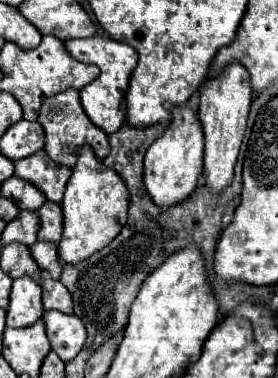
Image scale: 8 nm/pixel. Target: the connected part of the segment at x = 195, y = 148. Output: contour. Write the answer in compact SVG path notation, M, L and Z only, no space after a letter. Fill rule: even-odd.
M188 104L172 106L170 112L170 126L144 156L144 184L154 204L160 208L170 208L190 196L198 184L198 176L202 174L202 124L198 114Z

